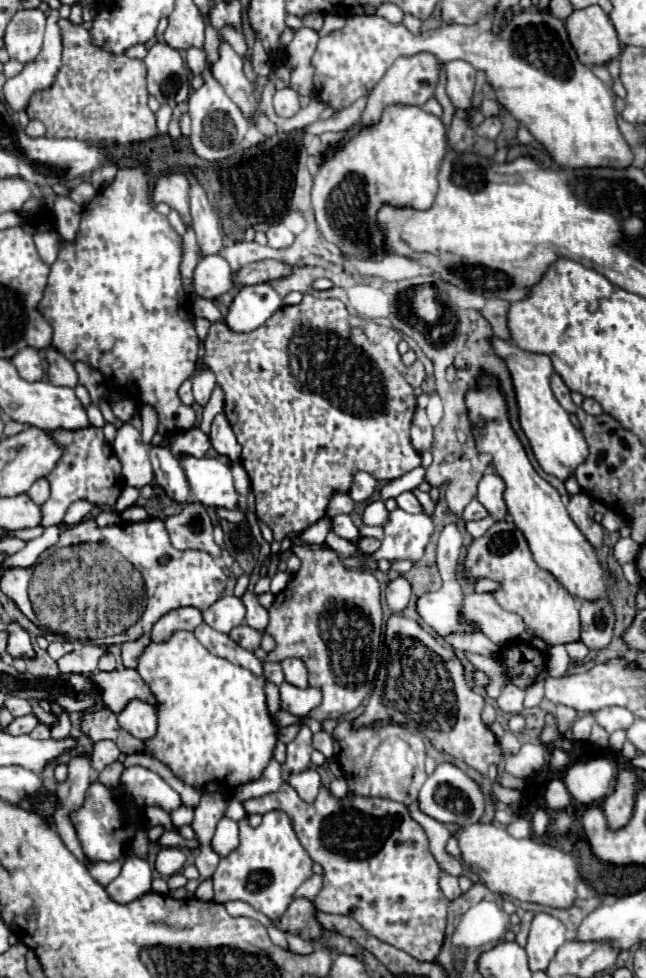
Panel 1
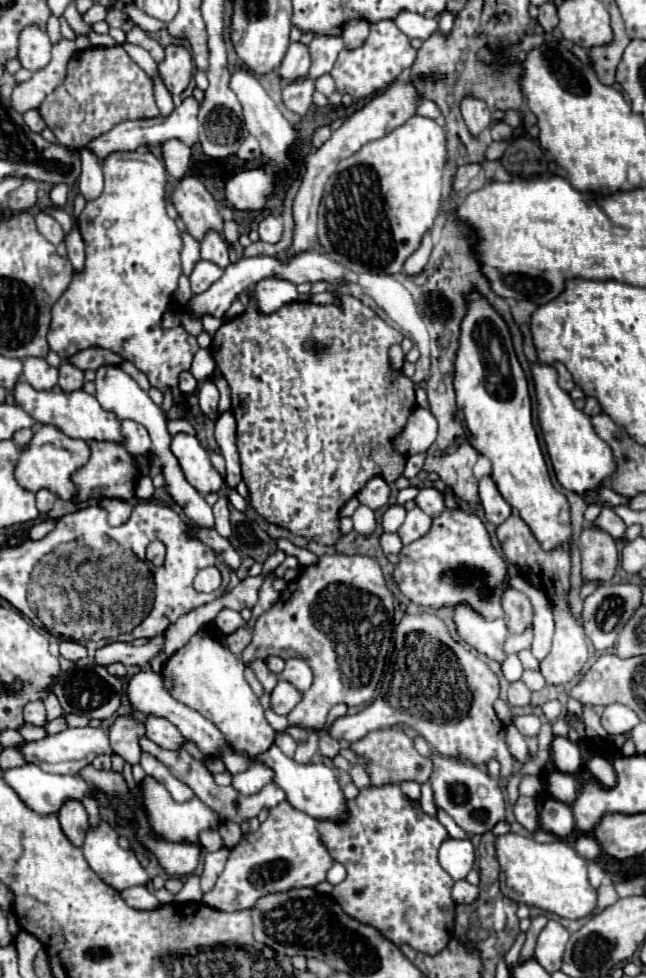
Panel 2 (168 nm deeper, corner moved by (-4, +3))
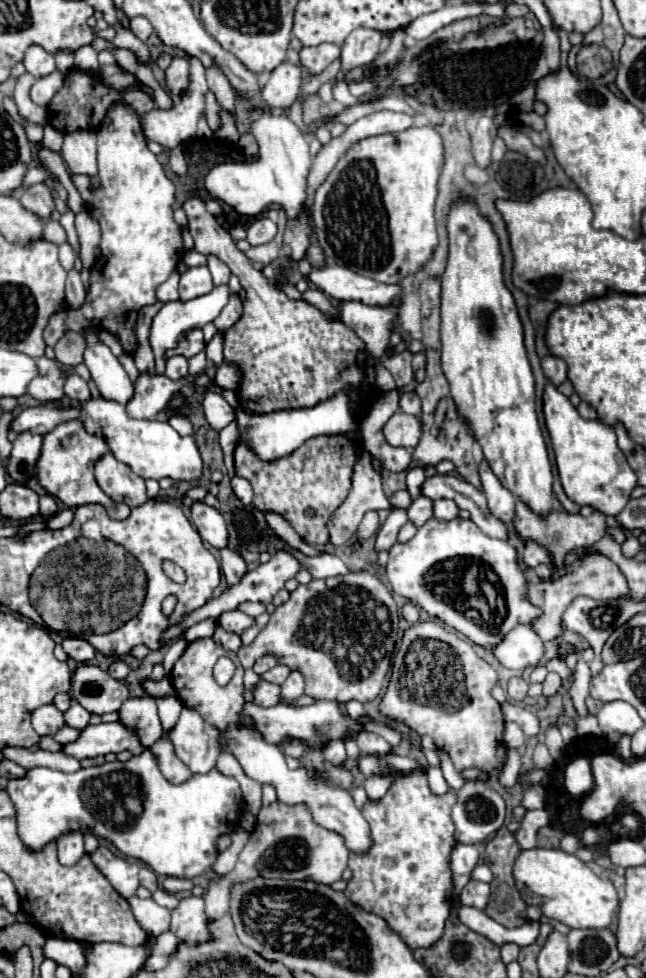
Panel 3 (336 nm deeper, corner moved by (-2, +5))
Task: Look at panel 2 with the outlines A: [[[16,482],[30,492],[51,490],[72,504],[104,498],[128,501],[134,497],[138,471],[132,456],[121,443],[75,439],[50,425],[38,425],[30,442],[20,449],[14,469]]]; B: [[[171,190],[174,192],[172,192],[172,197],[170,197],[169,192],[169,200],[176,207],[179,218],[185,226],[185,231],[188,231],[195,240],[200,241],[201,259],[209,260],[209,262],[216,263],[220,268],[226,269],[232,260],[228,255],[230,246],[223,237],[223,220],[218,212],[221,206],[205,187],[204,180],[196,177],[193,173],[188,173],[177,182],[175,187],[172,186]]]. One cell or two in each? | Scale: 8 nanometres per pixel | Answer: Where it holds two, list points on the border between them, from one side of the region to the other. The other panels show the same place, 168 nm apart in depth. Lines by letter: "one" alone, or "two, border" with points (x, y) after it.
A: two, border (88, 441), (87, 459), (70, 475), (74, 488), (70, 500)
B: two, border (222, 233), (210, 228), (200, 241)

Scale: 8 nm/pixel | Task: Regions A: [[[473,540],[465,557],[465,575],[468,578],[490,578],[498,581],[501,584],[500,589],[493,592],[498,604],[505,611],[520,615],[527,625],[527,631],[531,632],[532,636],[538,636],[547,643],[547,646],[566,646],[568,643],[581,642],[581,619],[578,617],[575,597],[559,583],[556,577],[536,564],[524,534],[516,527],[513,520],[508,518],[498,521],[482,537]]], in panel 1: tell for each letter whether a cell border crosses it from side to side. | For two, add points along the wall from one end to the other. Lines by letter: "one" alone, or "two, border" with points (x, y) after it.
A: one

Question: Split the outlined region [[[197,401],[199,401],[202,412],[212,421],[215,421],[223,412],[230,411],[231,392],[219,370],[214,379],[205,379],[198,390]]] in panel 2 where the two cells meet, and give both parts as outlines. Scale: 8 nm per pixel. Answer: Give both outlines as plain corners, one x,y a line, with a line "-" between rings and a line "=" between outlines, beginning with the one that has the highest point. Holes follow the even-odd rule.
218,370
216,377
213,381
216,384
216,387
219,390
219,401
218,401
218,410
217,415
222,415
223,412
230,411
231,407
231,392
228,386
228,383
222,377
221,372
=
205,379
202,387
198,390
197,401
199,401
202,412
215,421
218,417
219,390
213,379

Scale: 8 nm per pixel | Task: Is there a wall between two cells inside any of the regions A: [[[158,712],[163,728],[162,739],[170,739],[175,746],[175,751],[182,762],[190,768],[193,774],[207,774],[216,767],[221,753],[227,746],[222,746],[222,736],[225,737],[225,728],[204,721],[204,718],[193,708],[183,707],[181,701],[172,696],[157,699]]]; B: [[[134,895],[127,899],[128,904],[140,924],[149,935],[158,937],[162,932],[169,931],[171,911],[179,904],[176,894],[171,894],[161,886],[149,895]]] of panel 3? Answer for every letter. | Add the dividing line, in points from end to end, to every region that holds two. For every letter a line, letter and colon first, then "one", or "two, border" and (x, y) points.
A: two, border (183, 707), (173, 729), (168, 734), (169, 738)
B: two, border (149, 894), (157, 903), (170, 911)

